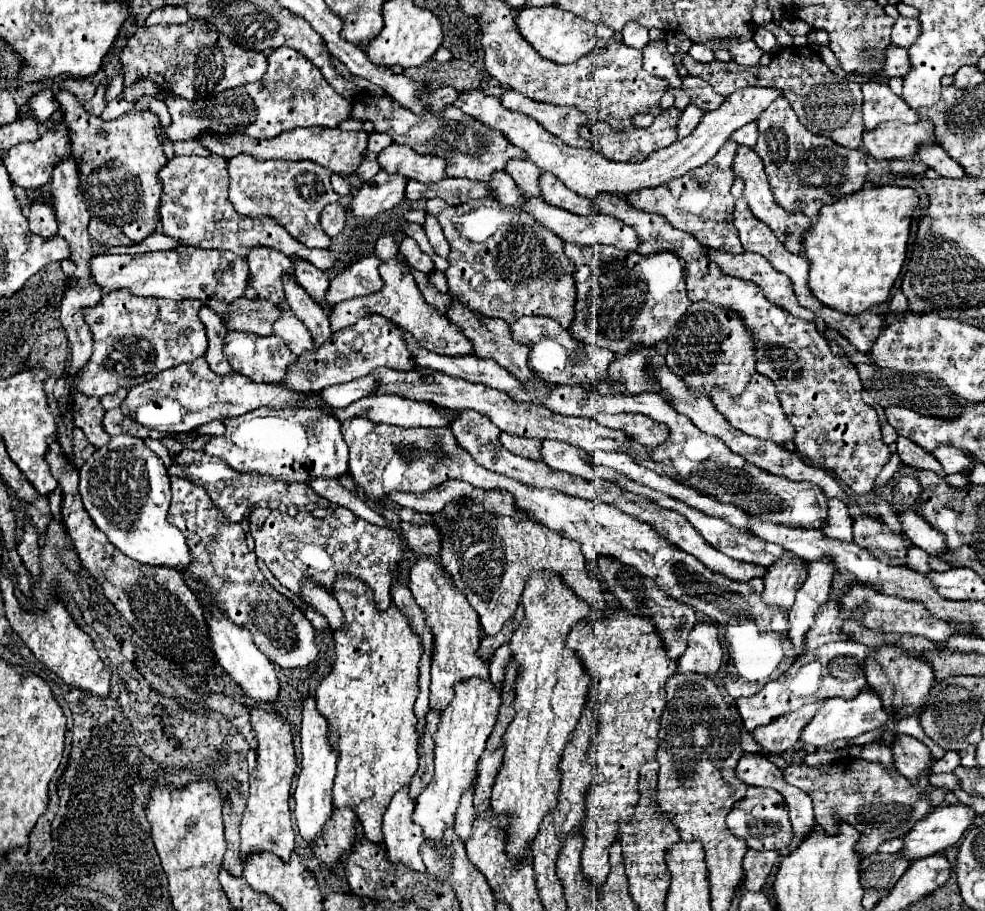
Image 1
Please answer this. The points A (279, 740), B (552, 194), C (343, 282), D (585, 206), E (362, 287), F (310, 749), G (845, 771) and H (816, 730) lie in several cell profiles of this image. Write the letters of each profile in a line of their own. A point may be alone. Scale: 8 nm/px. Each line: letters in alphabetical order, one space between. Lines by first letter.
A
B D
C E
F
G
H

